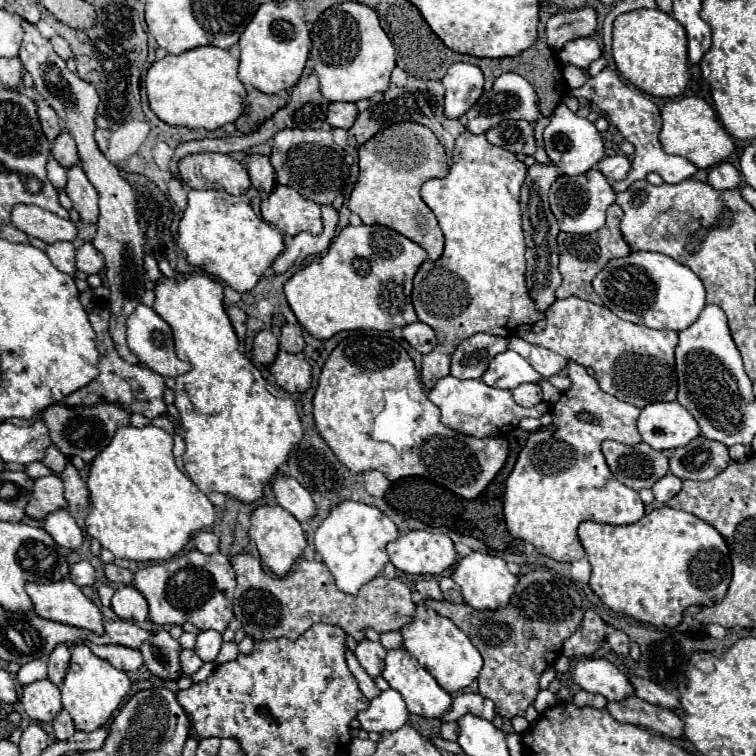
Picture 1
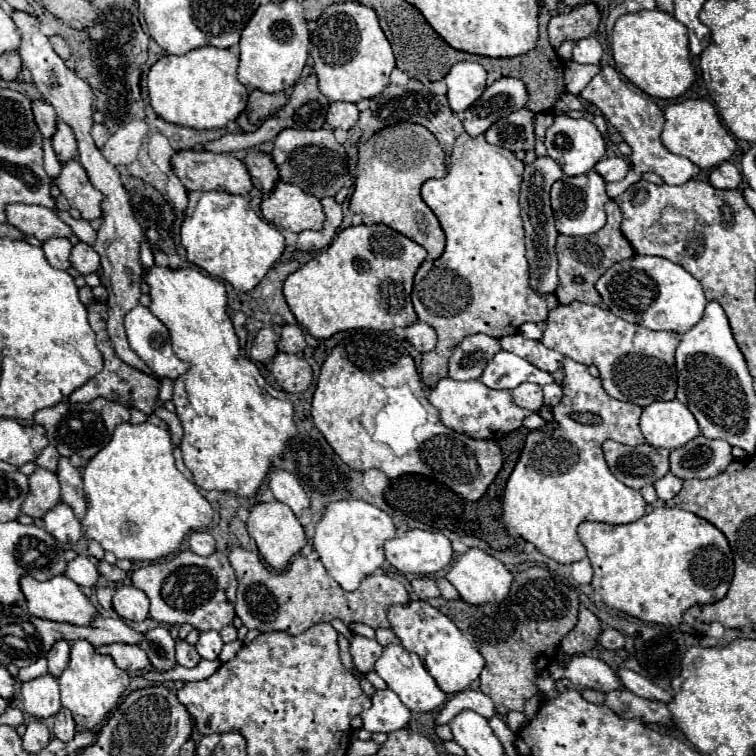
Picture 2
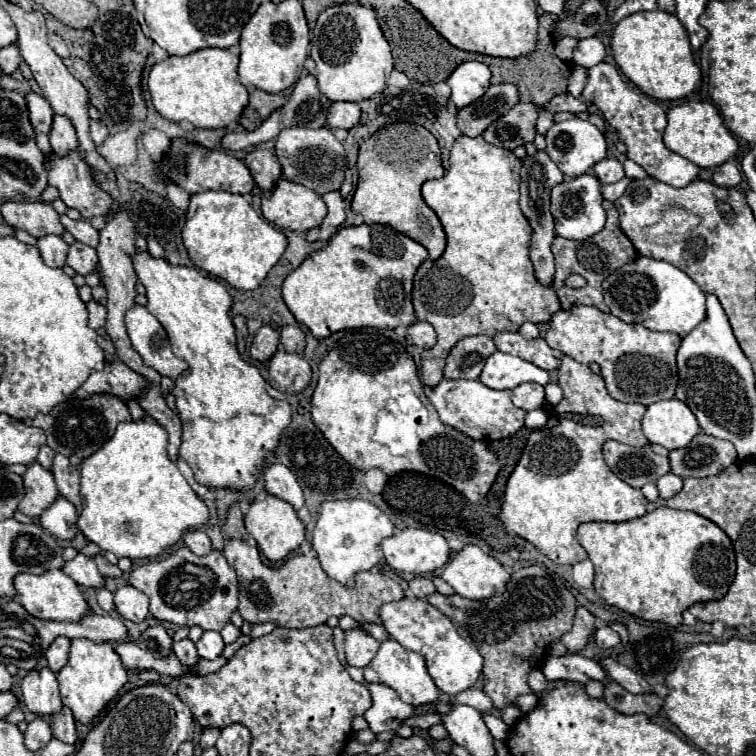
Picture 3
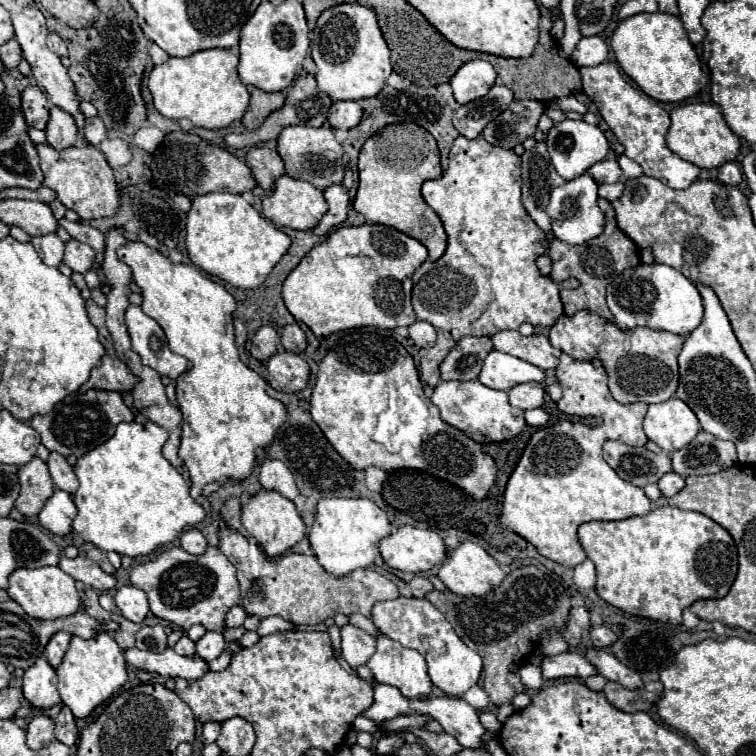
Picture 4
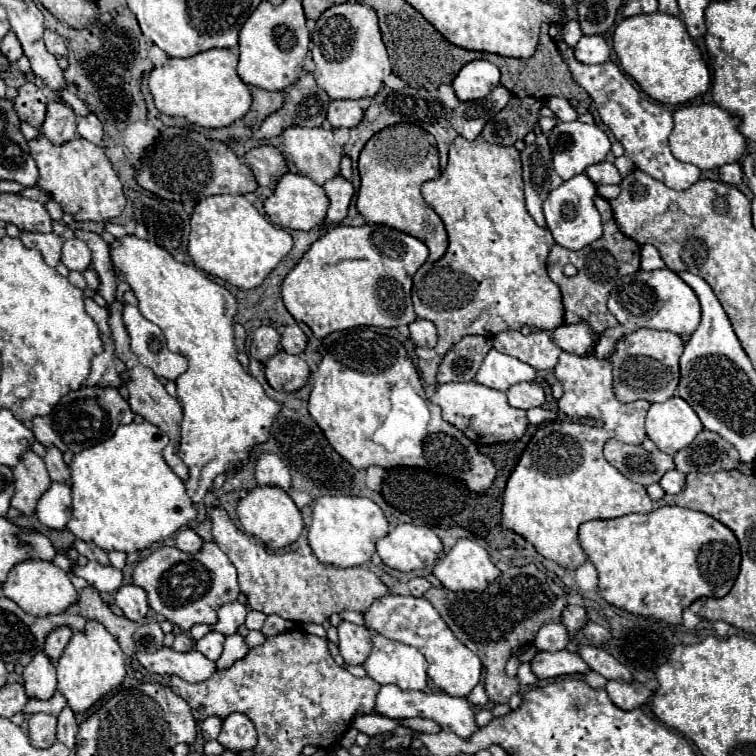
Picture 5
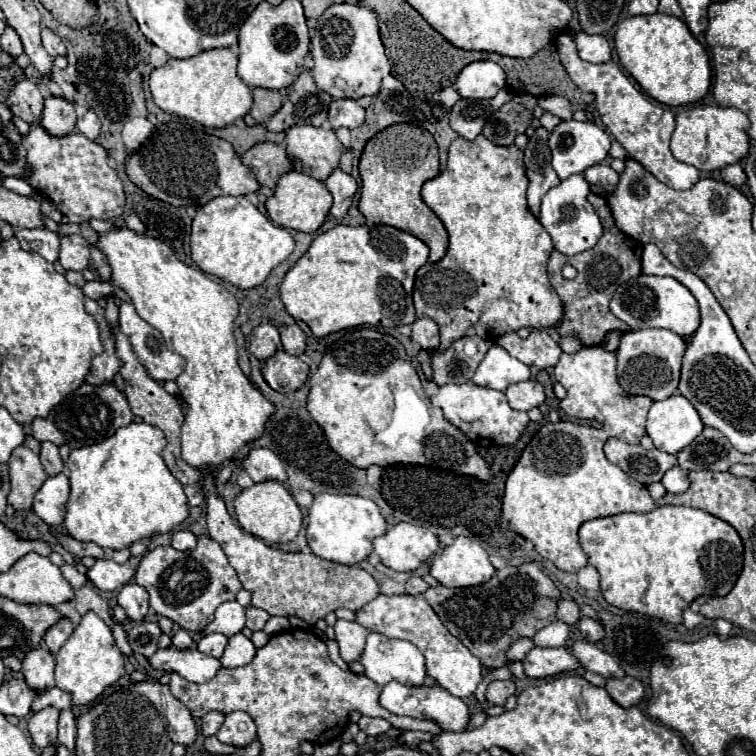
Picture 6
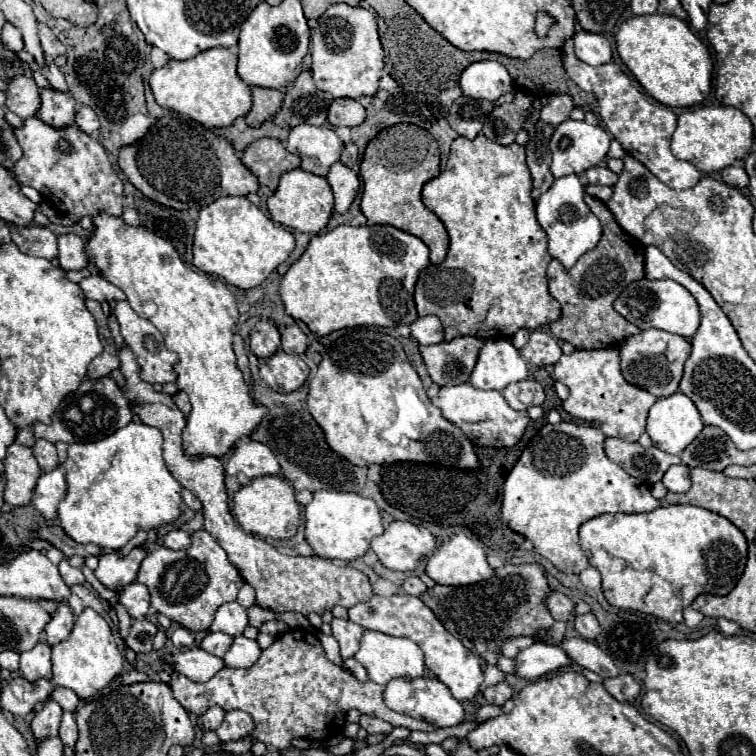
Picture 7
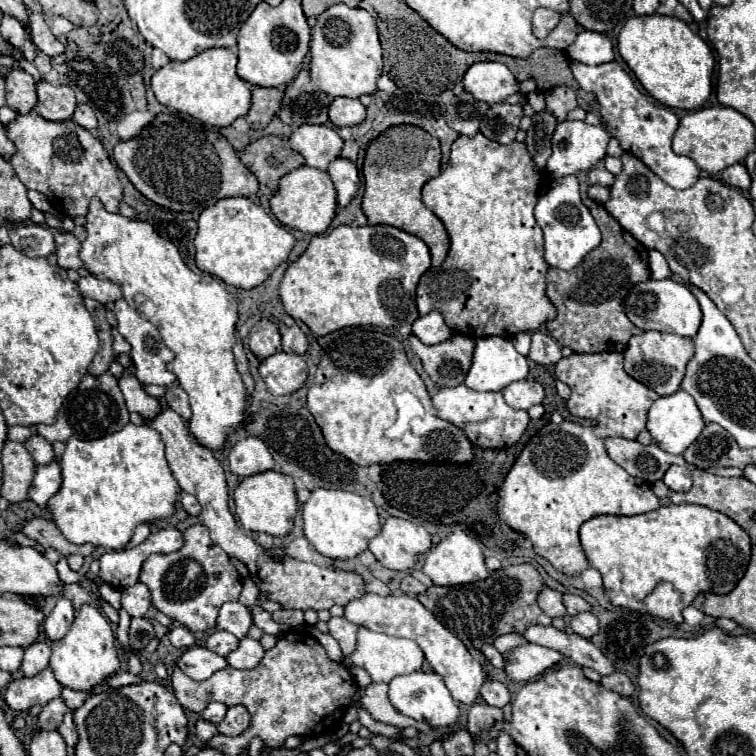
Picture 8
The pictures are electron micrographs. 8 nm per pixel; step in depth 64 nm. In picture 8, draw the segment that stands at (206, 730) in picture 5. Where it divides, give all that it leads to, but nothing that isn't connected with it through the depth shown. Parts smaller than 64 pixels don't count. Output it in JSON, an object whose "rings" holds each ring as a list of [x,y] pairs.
{"rings":[[[210,702],[210,704],[204,708],[202,718],[204,718],[204,720],[210,720],[210,722],[214,722],[214,724],[218,724],[218,722],[224,718],[226,710],[228,710],[228,708],[226,708],[222,702]]]}

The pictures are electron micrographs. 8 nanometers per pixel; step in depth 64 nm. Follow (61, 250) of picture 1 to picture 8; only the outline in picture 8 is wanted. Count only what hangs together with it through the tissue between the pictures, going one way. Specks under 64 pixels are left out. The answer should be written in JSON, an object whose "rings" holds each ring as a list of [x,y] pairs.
{"rings":[[[28,224],[10,232],[10,242],[16,250],[28,256],[50,256],[54,252],[54,238],[46,226]]]}

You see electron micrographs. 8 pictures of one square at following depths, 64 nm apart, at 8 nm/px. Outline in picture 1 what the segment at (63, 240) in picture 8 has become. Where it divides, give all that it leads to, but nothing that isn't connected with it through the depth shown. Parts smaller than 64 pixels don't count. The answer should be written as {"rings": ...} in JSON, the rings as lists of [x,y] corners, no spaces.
{"rings":[[[84,242],[76,250],[76,268],[84,274],[98,274],[104,268],[104,256],[90,242]]]}

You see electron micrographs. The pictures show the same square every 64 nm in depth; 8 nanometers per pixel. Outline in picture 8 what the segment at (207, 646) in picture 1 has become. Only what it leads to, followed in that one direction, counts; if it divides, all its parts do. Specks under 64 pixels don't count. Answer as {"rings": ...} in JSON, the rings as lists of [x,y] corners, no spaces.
{"rings":[[[216,630],[216,632],[210,634],[210,638],[206,640],[206,646],[208,646],[210,650],[214,650],[216,654],[220,654],[220,656],[228,656],[230,652],[234,652],[234,650],[238,648],[238,644],[240,644],[240,640],[238,640],[234,634],[224,632],[224,630]]]}

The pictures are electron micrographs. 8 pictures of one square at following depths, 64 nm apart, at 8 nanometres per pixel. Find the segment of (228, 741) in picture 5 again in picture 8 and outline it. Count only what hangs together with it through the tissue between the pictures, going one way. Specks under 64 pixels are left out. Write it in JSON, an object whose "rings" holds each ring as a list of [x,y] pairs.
{"rings":[[[236,704],[228,708],[224,720],[218,724],[218,732],[224,736],[238,736],[248,726],[250,726],[250,712],[242,704]]]}

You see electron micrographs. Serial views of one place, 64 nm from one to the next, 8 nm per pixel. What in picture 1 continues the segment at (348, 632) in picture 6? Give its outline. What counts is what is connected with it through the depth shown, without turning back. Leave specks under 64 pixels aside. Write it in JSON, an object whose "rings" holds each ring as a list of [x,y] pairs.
{"rings":[[[364,638],[358,642],[354,654],[370,678],[380,676],[380,666],[384,664],[384,654],[386,654],[386,648],[380,642],[370,642],[368,638]]]}

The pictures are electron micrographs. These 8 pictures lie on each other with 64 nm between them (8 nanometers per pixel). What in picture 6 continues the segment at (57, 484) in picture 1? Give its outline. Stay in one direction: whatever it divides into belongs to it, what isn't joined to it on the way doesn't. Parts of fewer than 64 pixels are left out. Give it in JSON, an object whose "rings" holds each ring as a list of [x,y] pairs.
{"rings":[[[18,446],[16,450],[12,450],[10,462],[8,462],[8,474],[12,484],[8,494],[8,504],[14,510],[32,508],[34,494],[46,478],[46,472],[38,460],[38,454],[34,454],[24,446]]]}

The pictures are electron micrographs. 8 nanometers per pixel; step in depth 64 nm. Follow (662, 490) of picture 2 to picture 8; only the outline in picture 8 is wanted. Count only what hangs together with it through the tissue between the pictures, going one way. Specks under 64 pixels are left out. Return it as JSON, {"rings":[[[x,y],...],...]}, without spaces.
{"rings":[[[670,466],[662,480],[674,492],[688,492],[692,488],[692,472],[688,466]]]}

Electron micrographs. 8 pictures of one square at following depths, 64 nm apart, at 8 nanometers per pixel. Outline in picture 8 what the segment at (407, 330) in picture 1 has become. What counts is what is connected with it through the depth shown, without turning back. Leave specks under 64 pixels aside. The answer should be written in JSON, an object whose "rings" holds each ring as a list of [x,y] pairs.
{"rings":[[[438,310],[428,312],[426,316],[420,316],[412,324],[412,332],[424,342],[424,344],[440,344],[454,338],[454,330],[446,324],[444,316]]]}

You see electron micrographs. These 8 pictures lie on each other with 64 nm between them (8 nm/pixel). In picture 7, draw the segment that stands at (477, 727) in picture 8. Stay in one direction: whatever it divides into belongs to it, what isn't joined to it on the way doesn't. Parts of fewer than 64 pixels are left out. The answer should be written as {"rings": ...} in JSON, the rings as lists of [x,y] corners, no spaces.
{"rings":[[[484,704],[484,706],[480,706],[480,708],[474,712],[474,722],[476,722],[476,724],[484,724],[484,722],[488,722],[488,720],[500,716],[500,714],[502,714],[502,708],[500,708],[500,706]]]}

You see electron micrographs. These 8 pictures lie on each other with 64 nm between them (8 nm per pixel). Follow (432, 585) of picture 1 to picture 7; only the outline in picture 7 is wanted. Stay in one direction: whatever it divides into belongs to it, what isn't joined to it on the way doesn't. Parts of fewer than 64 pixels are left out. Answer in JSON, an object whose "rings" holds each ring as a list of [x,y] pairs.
{"rings":[[[408,576],[408,578],[404,580],[402,588],[404,588],[404,592],[410,594],[410,596],[420,596],[420,594],[426,592],[426,586],[424,586],[424,582],[422,582],[418,576]]]}

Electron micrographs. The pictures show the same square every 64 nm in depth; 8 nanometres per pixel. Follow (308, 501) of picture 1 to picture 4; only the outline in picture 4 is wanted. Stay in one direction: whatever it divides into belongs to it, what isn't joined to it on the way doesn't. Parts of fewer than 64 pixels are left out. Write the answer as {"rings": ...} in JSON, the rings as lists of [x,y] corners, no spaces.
{"rings":[[[274,458],[264,460],[264,464],[260,466],[260,484],[262,484],[262,488],[276,490],[290,500],[294,500],[298,496],[292,472],[284,466],[284,462],[274,460]]]}

